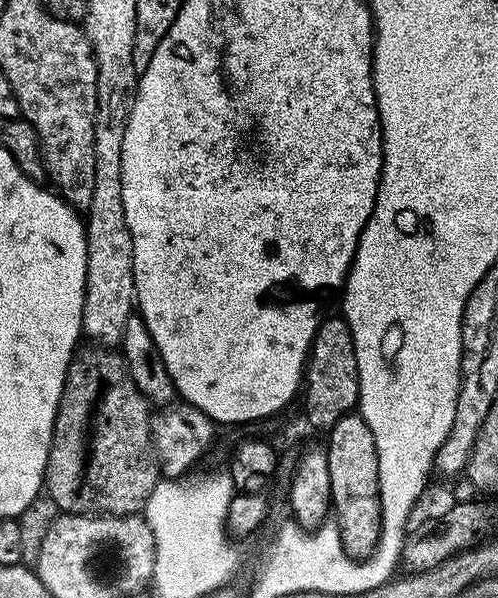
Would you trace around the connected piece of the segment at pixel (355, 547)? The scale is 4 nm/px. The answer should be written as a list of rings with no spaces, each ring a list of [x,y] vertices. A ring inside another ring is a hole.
[[[353,410],[348,415],[338,418],[334,426],[327,429],[326,463],[330,466],[330,494],[332,495],[331,511],[336,512],[334,523],[340,532],[342,546],[347,556],[363,558],[369,556],[380,537],[380,479],[378,478],[378,446],[374,446],[374,430],[366,426],[364,417],[359,411]]]

